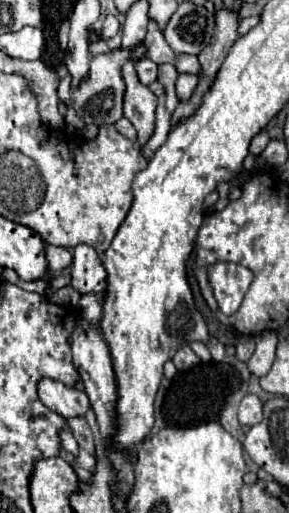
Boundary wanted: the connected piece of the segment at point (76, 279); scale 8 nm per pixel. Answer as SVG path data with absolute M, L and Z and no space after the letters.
M79 244L73 250L73 264L71 272L71 286L79 294L95 294L97 298L105 296L105 268L95 248L87 244Z

